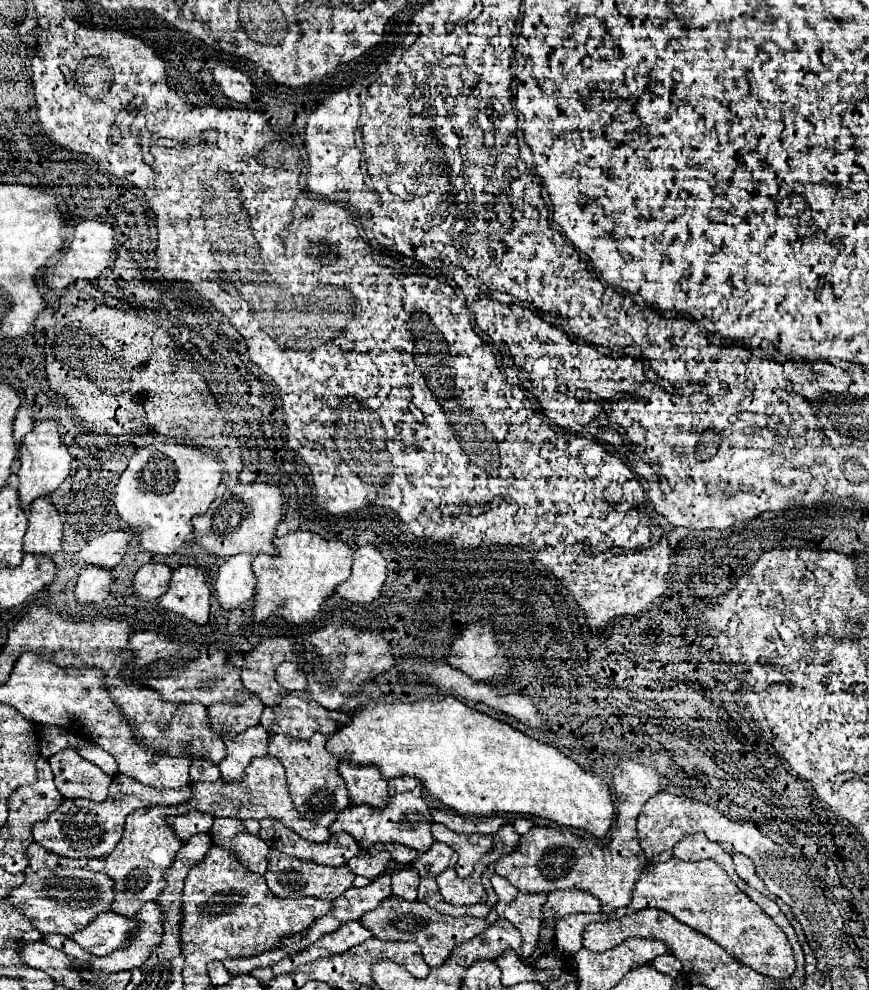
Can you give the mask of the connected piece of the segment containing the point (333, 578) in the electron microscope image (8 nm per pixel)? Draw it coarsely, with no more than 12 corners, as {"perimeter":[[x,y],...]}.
{"perimeter":[[312,531],[252,561],[254,619],[310,621],[352,549]]}

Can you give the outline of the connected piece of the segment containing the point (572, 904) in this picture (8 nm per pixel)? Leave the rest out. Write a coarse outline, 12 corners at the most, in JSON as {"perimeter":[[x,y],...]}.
{"perimeter":[[588,891],[550,893],[544,907],[540,945],[554,941],[556,919],[598,913]]}

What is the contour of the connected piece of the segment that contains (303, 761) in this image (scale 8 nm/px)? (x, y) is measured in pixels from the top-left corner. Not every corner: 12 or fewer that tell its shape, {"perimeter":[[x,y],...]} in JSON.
{"perimeter":[[270,735],[298,813],[322,827],[350,805],[328,735]]}

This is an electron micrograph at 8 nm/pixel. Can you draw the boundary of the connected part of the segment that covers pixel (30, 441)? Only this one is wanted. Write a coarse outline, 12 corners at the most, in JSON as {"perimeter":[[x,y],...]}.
{"perimeter":[[46,419],[20,443],[22,507],[56,491],[72,455]]}

